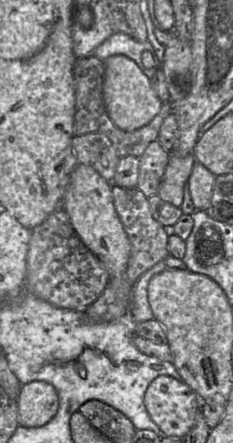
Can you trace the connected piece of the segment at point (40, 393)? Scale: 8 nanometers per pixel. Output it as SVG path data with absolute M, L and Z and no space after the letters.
M32 381L22 385L17 398L19 425L41 427L54 418L58 408L58 393L51 384Z

